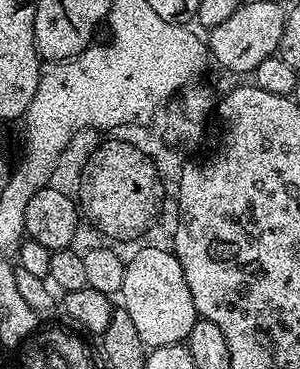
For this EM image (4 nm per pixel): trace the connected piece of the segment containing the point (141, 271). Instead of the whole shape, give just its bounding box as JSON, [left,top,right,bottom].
[121,247,197,349]

